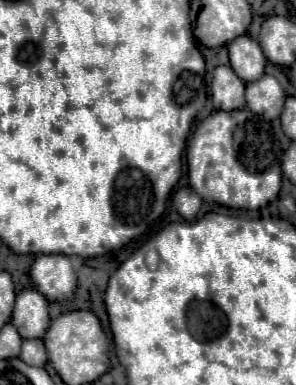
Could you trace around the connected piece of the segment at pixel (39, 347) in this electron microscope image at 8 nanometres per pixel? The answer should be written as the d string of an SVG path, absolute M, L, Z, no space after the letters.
M32 339L32 341L24 341L22 343L22 353L20 359L28 365L36 365L36 367L44 367L46 365L46 349L44 343L40 339Z

